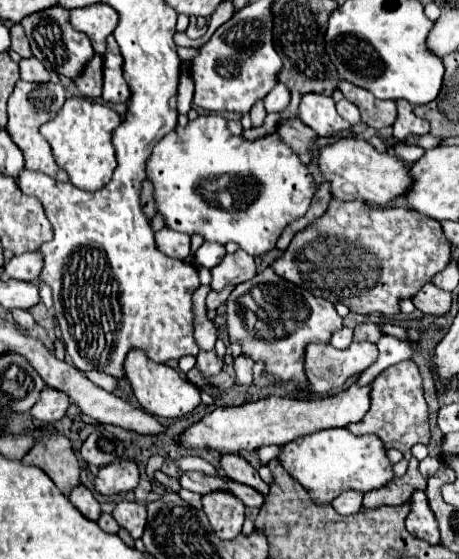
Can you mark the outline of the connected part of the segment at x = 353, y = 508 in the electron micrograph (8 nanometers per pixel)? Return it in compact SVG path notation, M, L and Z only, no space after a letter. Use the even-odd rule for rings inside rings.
M340 494L331 505L342 516L351 515L361 508L363 494Z

